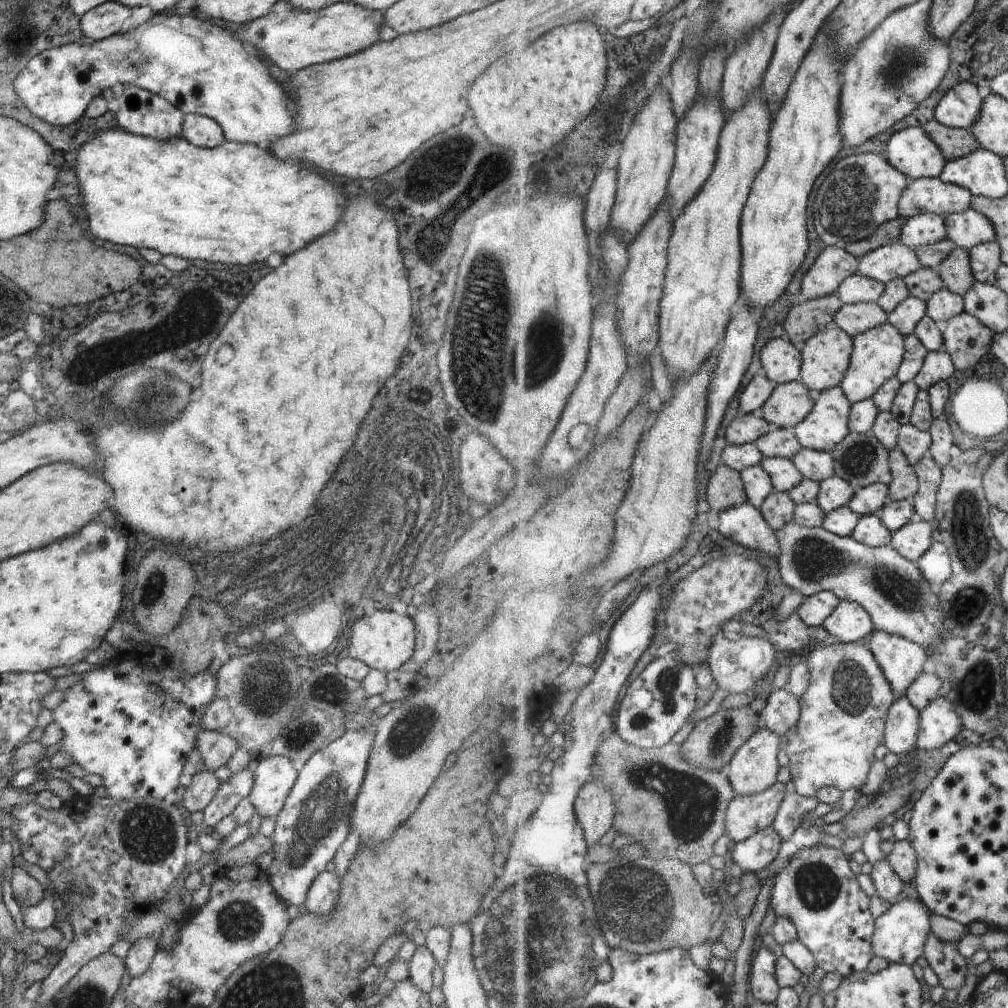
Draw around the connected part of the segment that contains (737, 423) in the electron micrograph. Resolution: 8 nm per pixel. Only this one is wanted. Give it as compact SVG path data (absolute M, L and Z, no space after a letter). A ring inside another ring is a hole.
M740 411L730 424L725 438L728 444L733 445L757 443L759 438L765 437L774 428L761 413L748 414Z

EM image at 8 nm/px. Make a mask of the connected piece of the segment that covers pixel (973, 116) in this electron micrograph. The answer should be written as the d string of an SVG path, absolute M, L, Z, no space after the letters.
M957 84L938 105L936 119L949 127L972 131L985 105L987 93L977 84Z

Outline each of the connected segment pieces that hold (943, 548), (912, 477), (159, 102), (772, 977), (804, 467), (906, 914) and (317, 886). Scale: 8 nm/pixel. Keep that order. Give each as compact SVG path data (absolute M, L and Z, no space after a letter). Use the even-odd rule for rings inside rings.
M935 542L918 563L924 576L938 589L952 576L953 558L946 543Z
M901 448L891 451L891 462L895 474L895 481L890 486L891 501L908 498L913 500L921 487L914 465Z
M126 85L122 96L117 100L118 112L115 115L120 128L126 132L162 142L182 138L182 123L185 121L185 114L160 95L152 94L134 85Z
M764 945L757 951L751 970L751 992L756 1000L776 1005L782 989L777 975L777 962L780 955L774 954Z
M803 447L793 461L806 479L822 482L837 475L837 460L833 453Z
M907 898L896 902L881 917L877 918L877 933L874 935L875 956L894 963L916 964L926 955L927 944L932 934L930 908L921 899Z
M322 871L310 885L305 900L306 910L319 917L328 917L337 905L341 880L334 872Z

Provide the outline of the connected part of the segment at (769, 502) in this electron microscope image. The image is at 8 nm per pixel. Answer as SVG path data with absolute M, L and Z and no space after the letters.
M774 491L767 499L764 506L760 509L766 520L778 532L786 525L795 522L797 502L792 498L791 491Z

